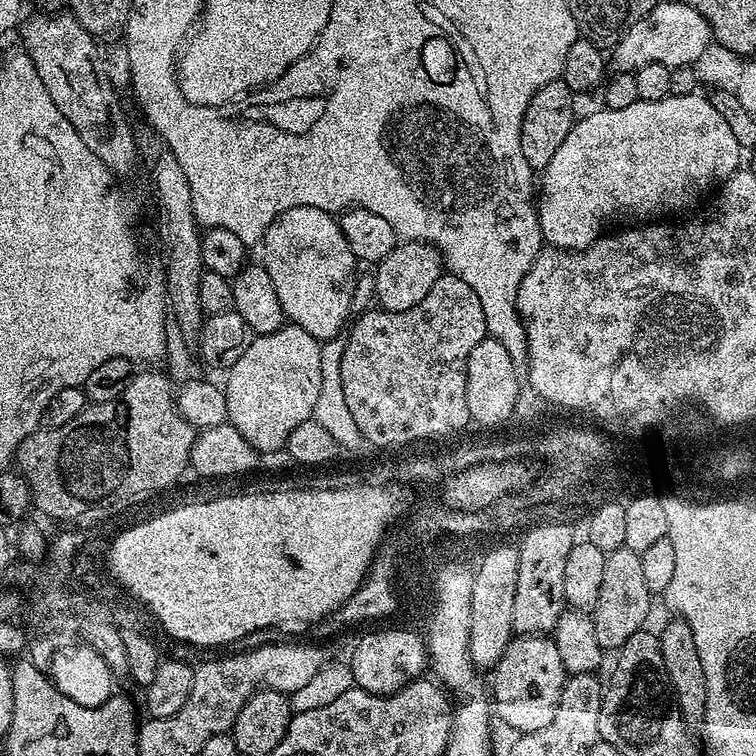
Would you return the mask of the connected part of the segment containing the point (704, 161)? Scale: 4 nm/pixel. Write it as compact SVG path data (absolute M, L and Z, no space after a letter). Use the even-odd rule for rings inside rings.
M693 94L690 96L669 95L661 100L636 100L634 106L626 106L623 110L610 110L601 107L600 112L592 112L589 116L581 115L576 123L572 125L570 134L566 134L566 142L558 146L554 158L542 170L544 181L538 184L538 215L540 217L540 234L545 245L553 248L563 248L569 251L579 251L581 248L588 248L599 240L608 220L624 220L628 222L660 222L665 218L672 218L675 212L687 213L691 204L696 204L700 200L700 195L707 188L715 189L717 185L728 179L729 176L738 171L741 167L740 155L742 149L738 138L734 138L734 133L730 130L730 125L722 119L722 114L714 110L711 99L707 95Z

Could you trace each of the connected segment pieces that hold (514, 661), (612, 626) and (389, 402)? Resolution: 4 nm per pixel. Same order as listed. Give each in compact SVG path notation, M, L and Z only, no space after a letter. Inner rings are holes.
M544 634L517 635L506 646L502 658L498 658L490 676L490 700L494 705L495 719L501 720L506 727L513 728L513 733L542 730L542 726L552 721L554 710L558 710L558 698L566 679L555 639Z
M625 547L607 553L602 566L602 587L598 590L598 602L590 609L598 646L605 650L619 650L626 638L641 632L652 612L652 600L654 593L646 590L640 553Z
M444 274L430 286L430 294L418 306L401 312L372 311L361 311L351 321L340 355L342 394L361 437L380 450L399 450L416 441L434 441L463 433L467 429L464 427L470 424L466 406L466 366L470 350L488 336L486 314L482 314L478 294L457 276Z

